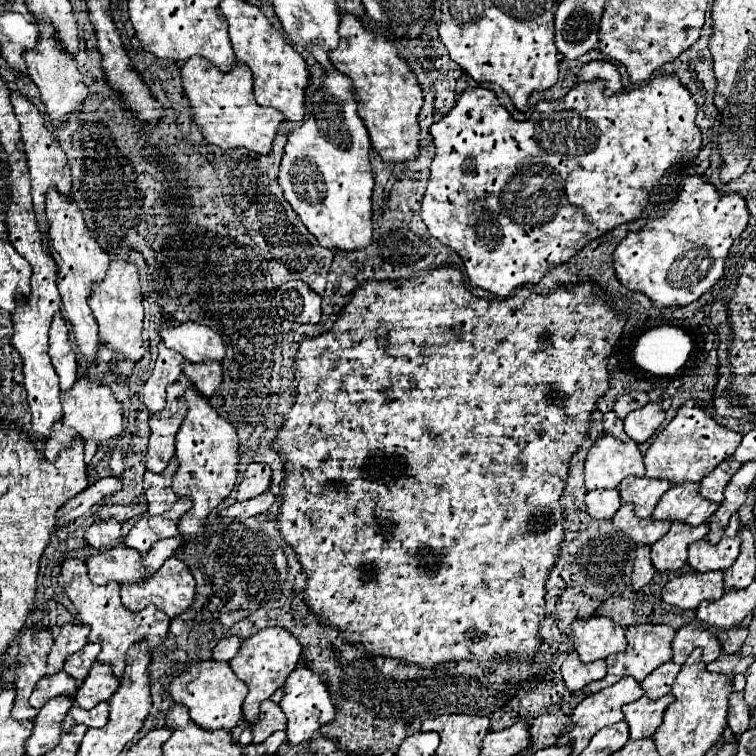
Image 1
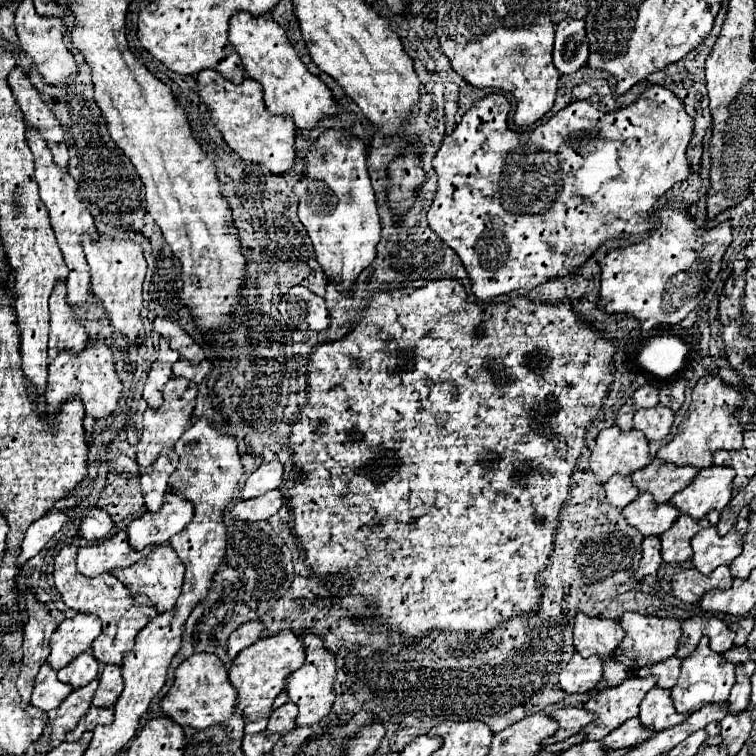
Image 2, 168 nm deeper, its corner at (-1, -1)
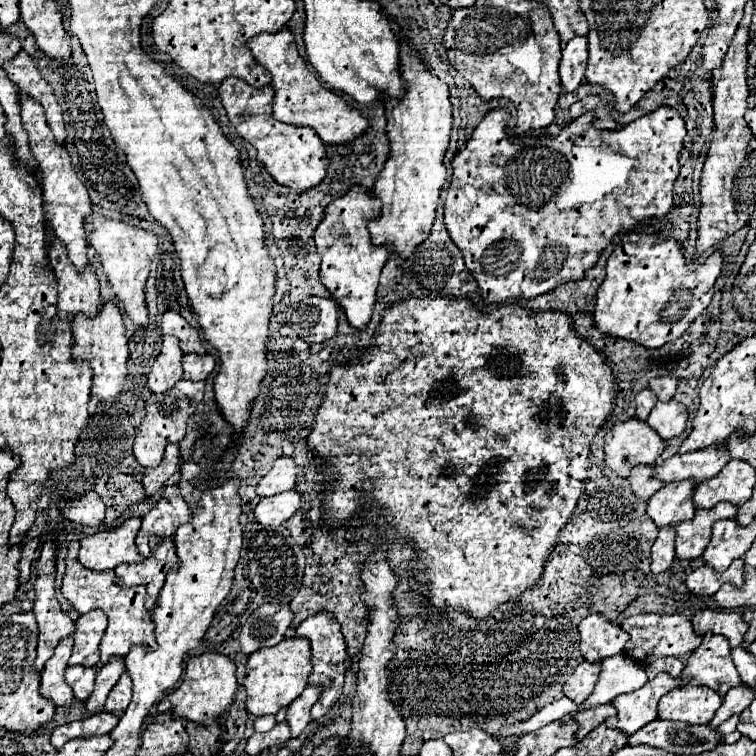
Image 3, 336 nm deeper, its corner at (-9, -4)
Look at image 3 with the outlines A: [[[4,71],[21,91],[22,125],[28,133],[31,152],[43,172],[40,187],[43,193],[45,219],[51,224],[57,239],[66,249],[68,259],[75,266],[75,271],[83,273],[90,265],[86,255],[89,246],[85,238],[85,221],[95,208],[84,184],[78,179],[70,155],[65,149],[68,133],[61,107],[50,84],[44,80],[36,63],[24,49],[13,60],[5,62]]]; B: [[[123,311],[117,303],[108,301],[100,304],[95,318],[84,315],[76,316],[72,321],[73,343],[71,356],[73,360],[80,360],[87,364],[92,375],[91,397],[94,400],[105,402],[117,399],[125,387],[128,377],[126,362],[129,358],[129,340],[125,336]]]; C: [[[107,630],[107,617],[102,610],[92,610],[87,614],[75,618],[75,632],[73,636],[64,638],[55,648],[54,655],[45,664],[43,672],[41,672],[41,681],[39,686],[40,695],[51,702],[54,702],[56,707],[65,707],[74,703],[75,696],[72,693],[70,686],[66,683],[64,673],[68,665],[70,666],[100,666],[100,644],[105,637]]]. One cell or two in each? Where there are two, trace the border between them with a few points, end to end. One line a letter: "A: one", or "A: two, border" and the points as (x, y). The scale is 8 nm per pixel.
A: two, border (21, 93), (23, 92), (35, 99), (41, 106), (47, 126), (53, 137), (64, 147)
B: one
C: two, border (73, 636), (71, 653), (67, 660), (69, 664)

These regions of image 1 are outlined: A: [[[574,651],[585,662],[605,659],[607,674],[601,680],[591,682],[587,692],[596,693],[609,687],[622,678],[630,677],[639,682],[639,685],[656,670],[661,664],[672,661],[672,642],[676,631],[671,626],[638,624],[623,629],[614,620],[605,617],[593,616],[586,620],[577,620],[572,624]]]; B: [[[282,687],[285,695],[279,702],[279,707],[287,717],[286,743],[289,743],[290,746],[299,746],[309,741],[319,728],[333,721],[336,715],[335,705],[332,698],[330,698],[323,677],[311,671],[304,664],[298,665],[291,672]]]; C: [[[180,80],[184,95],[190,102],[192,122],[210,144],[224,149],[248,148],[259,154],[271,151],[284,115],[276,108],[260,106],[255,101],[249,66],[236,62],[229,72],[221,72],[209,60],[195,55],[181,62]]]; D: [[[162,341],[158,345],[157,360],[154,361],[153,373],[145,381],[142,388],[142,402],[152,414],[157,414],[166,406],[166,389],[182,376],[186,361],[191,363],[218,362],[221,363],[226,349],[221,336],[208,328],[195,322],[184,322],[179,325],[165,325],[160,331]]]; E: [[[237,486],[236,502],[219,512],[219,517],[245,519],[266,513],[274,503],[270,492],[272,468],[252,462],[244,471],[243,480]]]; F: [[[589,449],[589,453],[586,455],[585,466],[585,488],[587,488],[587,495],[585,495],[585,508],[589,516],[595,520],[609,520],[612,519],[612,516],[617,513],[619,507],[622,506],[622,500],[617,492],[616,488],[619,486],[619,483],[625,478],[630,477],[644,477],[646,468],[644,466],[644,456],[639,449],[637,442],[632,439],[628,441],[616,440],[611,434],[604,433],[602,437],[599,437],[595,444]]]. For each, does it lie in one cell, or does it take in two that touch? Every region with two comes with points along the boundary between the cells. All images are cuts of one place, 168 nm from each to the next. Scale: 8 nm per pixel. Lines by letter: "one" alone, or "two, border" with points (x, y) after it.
A: two, border (625, 629), (626, 647), (619, 653), (612, 653), (605, 659)
B: one
C: one
D: two, border (163, 341), (166, 347), (178, 351), (186, 360)
E: two, border (269, 491), (265, 490), (254, 497), (237, 501)
F: two, border (615, 489), (597, 488), (588, 491)

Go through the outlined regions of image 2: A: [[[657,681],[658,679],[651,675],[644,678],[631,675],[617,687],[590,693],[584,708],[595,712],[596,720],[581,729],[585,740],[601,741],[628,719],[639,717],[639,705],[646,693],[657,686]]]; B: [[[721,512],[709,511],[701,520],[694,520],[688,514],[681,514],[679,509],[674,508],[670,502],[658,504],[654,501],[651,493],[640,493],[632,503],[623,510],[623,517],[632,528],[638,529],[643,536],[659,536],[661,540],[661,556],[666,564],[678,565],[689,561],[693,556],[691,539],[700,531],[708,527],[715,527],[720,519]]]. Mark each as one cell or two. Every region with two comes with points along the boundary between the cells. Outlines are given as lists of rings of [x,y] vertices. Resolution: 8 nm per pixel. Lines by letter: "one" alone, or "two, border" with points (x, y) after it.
A: one
B: two, border (681, 514), (666, 530), (658, 535)

